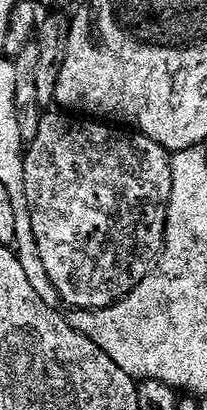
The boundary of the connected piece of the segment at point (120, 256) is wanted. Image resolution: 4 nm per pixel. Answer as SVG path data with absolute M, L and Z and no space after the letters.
M46 111L39 122L39 134L28 143L25 154L25 177L27 178L27 202L31 210L31 226L35 226L35 256L43 262L47 278L53 284L54 293L73 310L96 310L109 308L118 304L123 297L131 295L157 267L161 259L161 250L165 247L165 227L167 226L167 210L173 189L171 178L172 155L159 142L151 142L151 138L141 135L136 130L122 130L105 122L92 118L78 118L64 111Z

